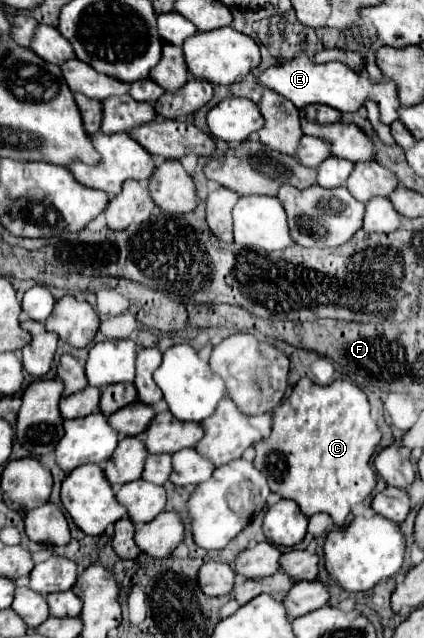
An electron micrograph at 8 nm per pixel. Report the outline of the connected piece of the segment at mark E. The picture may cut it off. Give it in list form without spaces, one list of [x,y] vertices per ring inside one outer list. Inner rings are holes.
[[[302,49],[300,53],[296,53],[292,59],[284,61],[284,63],[276,63],[272,67],[268,67],[266,71],[262,71],[258,75],[258,83],[266,89],[272,89],[274,93],[286,97],[288,101],[292,101],[298,109],[310,105],[310,103],[324,103],[324,105],[330,105],[338,111],[342,109],[350,109],[350,93],[360,93],[358,101],[364,103],[366,99],[372,99],[378,103],[380,107],[380,113],[382,113],[382,123],[390,125],[392,121],[398,119],[398,107],[400,107],[400,101],[396,97],[396,85],[392,81],[380,81],[380,83],[374,83],[362,73],[354,73],[350,71],[350,67],[342,65],[340,61],[330,61],[330,63],[314,63],[312,57],[308,55],[306,49]]]

